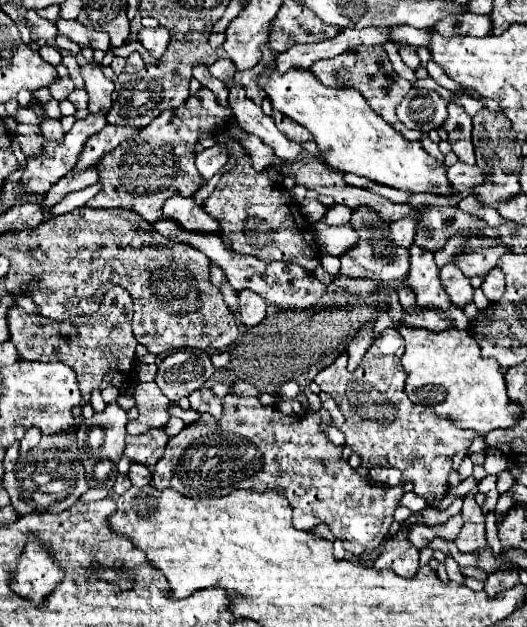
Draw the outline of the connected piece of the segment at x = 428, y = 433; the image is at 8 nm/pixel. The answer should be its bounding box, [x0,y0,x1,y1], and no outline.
[314,328,478,508]

